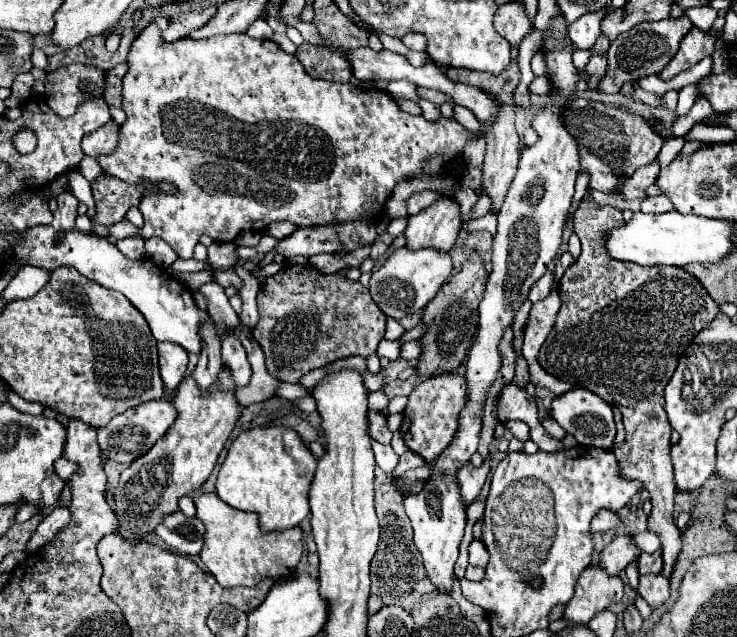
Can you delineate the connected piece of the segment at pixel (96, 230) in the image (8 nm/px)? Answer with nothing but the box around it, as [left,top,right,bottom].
[91,174,143,236]

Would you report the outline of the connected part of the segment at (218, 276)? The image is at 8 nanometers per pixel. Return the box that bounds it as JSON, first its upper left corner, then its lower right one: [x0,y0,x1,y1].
[213,268,241,288]

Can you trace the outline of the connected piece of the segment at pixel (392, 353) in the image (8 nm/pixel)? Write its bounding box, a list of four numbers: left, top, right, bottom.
[377,340,401,360]

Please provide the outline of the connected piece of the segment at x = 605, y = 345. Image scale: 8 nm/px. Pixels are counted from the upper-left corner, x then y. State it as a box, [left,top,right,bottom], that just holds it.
[537,194,719,578]

